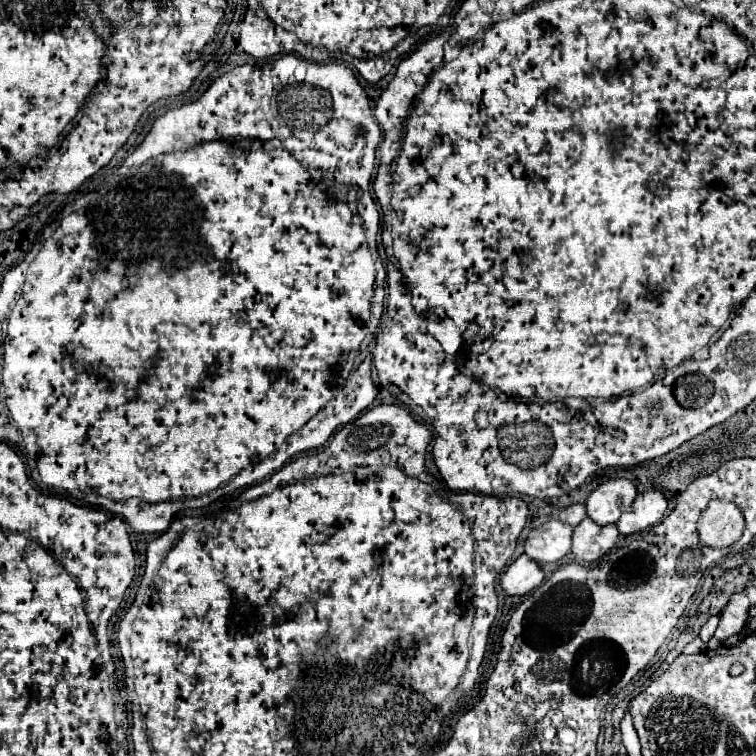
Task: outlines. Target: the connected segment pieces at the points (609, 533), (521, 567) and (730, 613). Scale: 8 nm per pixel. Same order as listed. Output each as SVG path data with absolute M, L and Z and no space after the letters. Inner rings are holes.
M585 518L579 526L573 528L573 556L579 562L595 562L605 556L617 542L619 530L611 526L595 526L591 518Z
M521 554L501 574L499 584L509 596L525 596L533 588L541 586L543 578L545 576L543 576L543 570L539 568L539 564L535 564L535 560L531 560L531 558L527 558L527 554Z
M749 588L733 594L729 604L725 606L725 610L721 614L721 622L715 630L715 638L719 642L725 642L729 636L731 638L725 642L725 646L735 646L739 642L739 638L733 634L737 634L743 628L743 622L749 618L747 608L749 608Z

